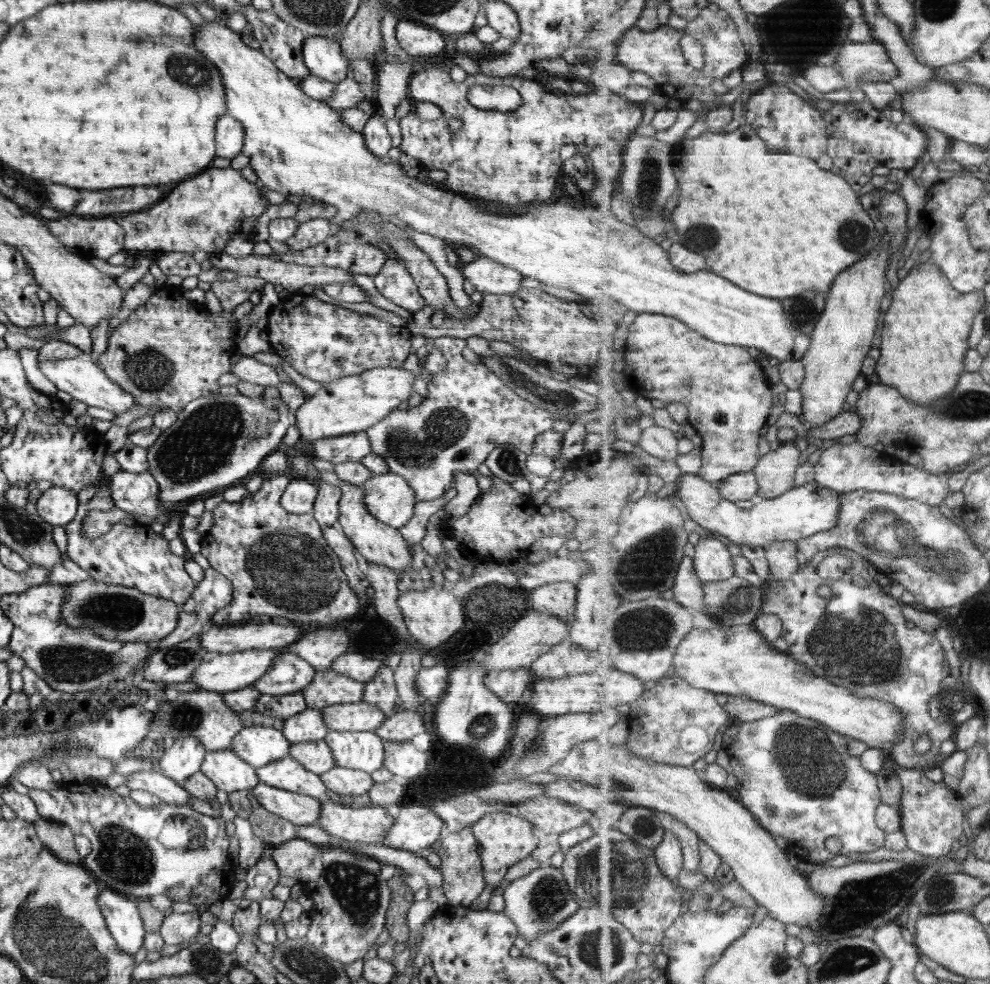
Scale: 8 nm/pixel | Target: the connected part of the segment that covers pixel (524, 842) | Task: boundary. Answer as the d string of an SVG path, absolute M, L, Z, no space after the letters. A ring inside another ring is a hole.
M500 811L488 813L477 820L472 826L473 835L477 840L479 855L483 866L483 877L486 887L476 901L472 901L470 907L476 911L486 910L492 897L492 890L504 883L504 875L508 868L519 860L527 860L531 852L538 846L538 837L532 831L532 823L525 817L514 812Z

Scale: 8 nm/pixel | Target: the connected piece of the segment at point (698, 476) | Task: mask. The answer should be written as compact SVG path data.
M682 472L678 479L677 494L685 502L691 518L700 526L712 530L712 533L726 536L742 548L761 546L768 548L778 540L800 542L820 532L837 528L842 521L843 494L824 486L818 480L806 486L796 487L778 498L761 498L750 510L724 498L718 484L704 478L700 472Z

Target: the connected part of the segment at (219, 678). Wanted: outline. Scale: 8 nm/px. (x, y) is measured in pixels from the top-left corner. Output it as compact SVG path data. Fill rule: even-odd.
M250 650L244 652L234 652L231 654L213 654L202 661L191 676L192 682L200 686L200 689L227 693L242 690L250 687L260 677L266 674L273 660L281 655L283 651L274 650Z

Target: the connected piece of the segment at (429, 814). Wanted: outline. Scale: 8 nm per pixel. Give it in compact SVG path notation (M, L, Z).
M424 803L414 805L400 805L395 811L395 821L388 832L385 832L384 842L396 850L405 850L411 853L423 854L435 842L442 838L445 832L445 822Z

